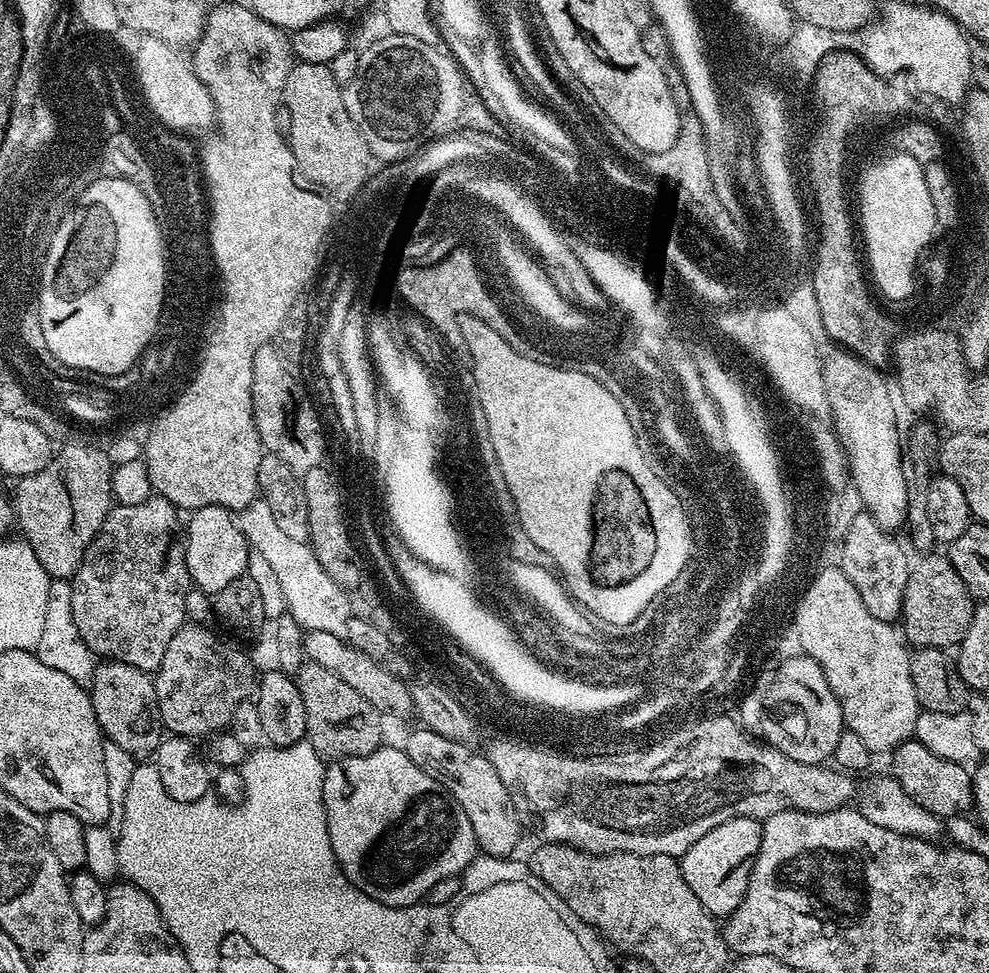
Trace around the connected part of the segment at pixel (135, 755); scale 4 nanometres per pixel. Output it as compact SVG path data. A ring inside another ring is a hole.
M117 660L97 663L90 683L90 695L100 731L109 741L122 746L122 750L137 762L155 757L162 741L162 725L156 701L156 682L149 673Z

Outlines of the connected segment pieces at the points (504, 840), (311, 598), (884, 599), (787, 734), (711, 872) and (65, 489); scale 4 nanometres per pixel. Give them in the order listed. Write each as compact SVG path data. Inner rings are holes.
M416 726L402 741L402 747L410 762L414 762L418 770L430 774L430 778L440 783L441 788L454 801L455 807L461 808L466 818L470 818L476 847L483 855L484 852L488 855L485 857L508 858L515 853L512 851L520 840L522 825L506 786L502 786L502 778L498 778L494 766L484 755L475 747L442 738L442 734L434 734L434 730L423 726Z
M263 498L253 500L243 509L239 513L238 523L247 536L249 545L255 552L262 554L266 562L270 562L282 586L287 613L297 620L300 627L309 632L326 631L334 635L344 632L344 608L340 608L340 604L336 604L336 596L332 596L336 588L332 588L332 584L327 584L328 580L323 580L323 576L314 572L307 543L289 538L278 527L278 521L274 519L270 506Z
M860 510L855 527L851 530L851 536L848 536L842 563L850 582L854 582L858 594L862 594L862 602L866 602L866 610L870 610L874 618L896 622L901 619L904 611L904 591L910 569L903 546L892 536L895 535L878 527L867 511Z
M797 654L789 660L780 660L780 680L772 680L772 688L768 688L767 716L762 716L759 733L771 747L778 749L786 758L794 758L799 764L819 764L831 761L834 746L838 746L838 738L845 732L842 706L830 690L830 682L826 682L826 674L822 674L822 666L814 662L814 658Z
M735 816L702 834L702 838L698 838L698 842L694 842L694 846L690 846L690 850L679 857L686 886L694 890L698 902L702 902L702 906L713 917L726 918L742 902L760 849L763 829L763 823L759 820Z
M80 442L55 459L48 471L21 476L15 481L16 497L10 500L19 535L30 546L48 575L58 580L75 576L86 550L114 507L112 469L103 447Z

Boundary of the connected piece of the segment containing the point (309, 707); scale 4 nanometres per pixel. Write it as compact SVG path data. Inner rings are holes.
M304 662L294 679L302 694L302 706L306 706L306 739L321 758L331 762L351 756L365 756L381 747L383 740L380 739L384 736L384 728L380 725L382 713L362 694L352 690L325 666L311 662Z

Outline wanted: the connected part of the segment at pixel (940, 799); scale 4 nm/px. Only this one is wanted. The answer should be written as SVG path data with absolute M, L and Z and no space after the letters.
M915 738L897 744L890 753L890 759L892 759L890 769L892 779L898 781L902 790L910 798L914 798L918 806L930 810L930 814L951 818L967 813L973 807L972 780L965 765L942 759L938 754L926 750L926 746L922 746L922 742L918 742Z

